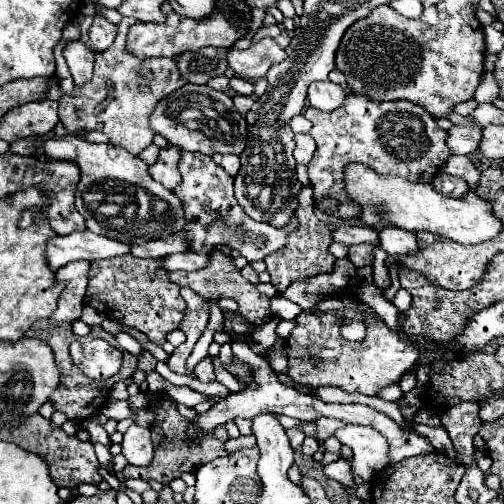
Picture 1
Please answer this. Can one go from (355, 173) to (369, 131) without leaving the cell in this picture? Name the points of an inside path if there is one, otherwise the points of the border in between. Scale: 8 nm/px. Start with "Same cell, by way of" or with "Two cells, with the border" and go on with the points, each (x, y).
Two cells, with the border (359, 213), (360, 207), (353, 203), (353, 200), (343, 191), (344, 168), (351, 163), (362, 163), (373, 168), (381, 175), (396, 176)

